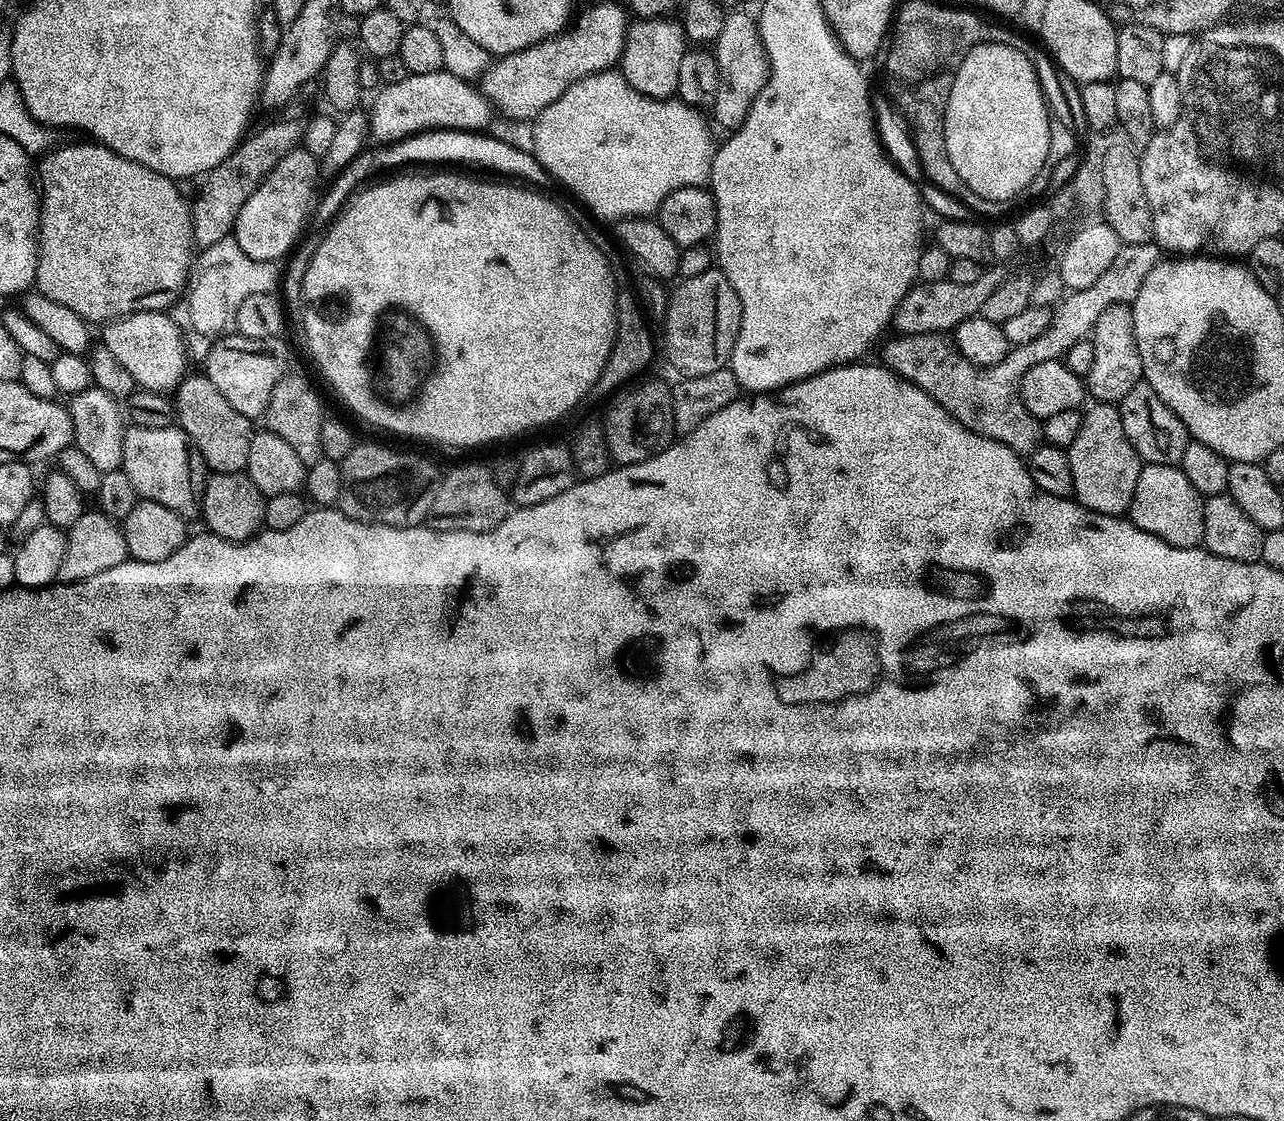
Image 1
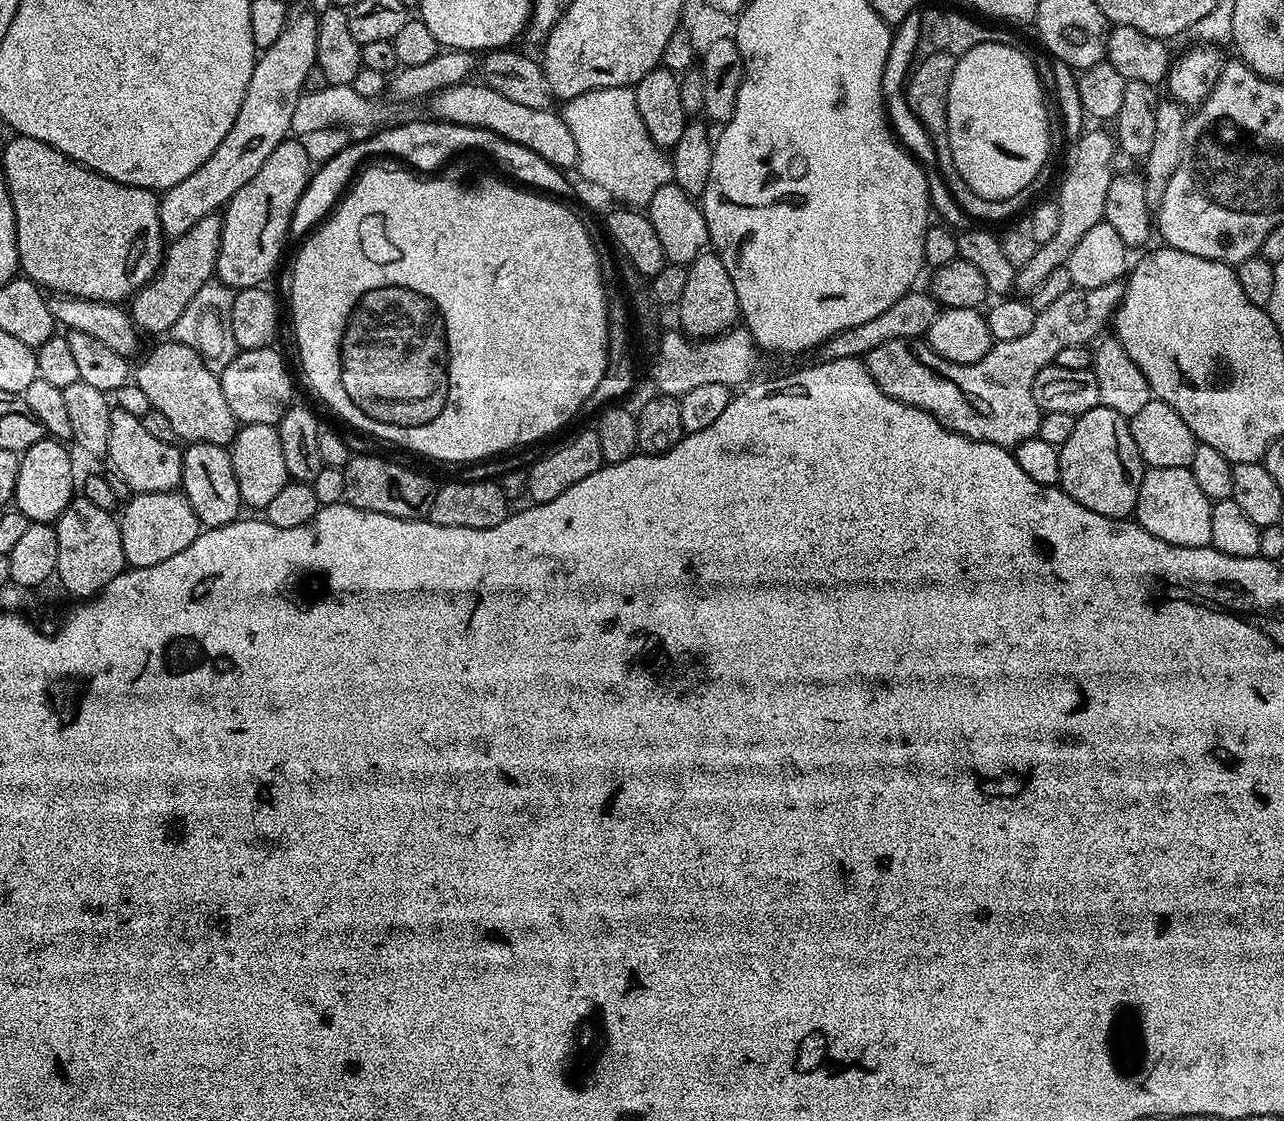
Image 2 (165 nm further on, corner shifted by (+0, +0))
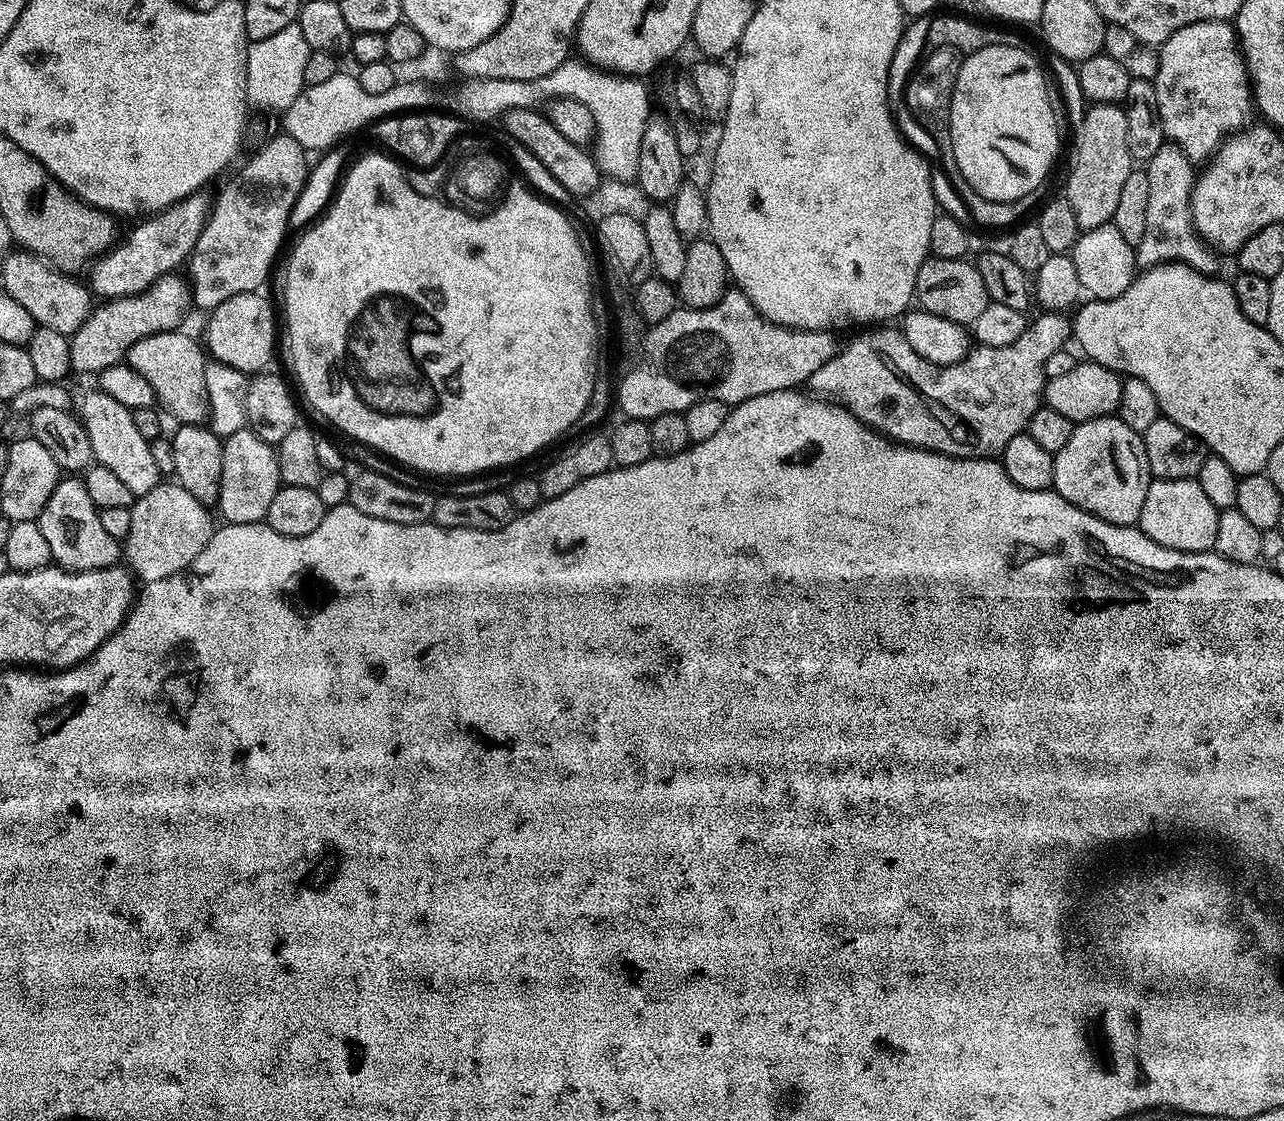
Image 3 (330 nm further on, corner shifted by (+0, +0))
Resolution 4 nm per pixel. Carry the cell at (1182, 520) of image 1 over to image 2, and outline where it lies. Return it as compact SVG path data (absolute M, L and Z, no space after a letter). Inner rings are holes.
M1148 468L1138 490L1138 502L1134 513L1135 523L1145 528L1154 538L1183 548L1205 549L1212 543L1210 538L1210 514L1213 501L1202 494L1198 482L1194 482L1191 468Z

